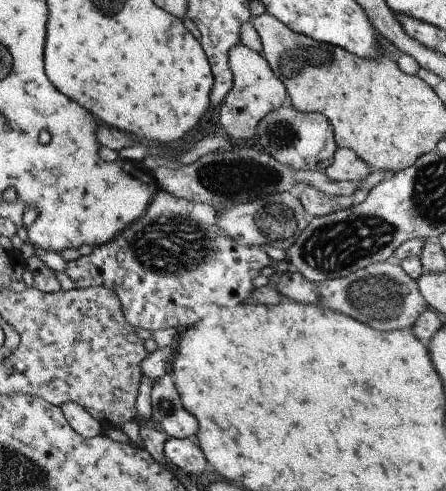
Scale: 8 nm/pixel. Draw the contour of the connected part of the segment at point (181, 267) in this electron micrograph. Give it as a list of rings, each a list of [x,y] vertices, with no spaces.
[[[161,189],[154,195],[144,215],[126,226],[113,240],[94,245],[92,253],[69,261],[65,272],[76,283],[76,288],[102,286],[117,293],[124,317],[136,329],[168,329],[194,325],[211,306],[232,307],[251,299],[252,281],[259,271],[270,266],[264,249],[243,246],[217,226],[219,211],[209,204],[193,203],[178,199]]]

